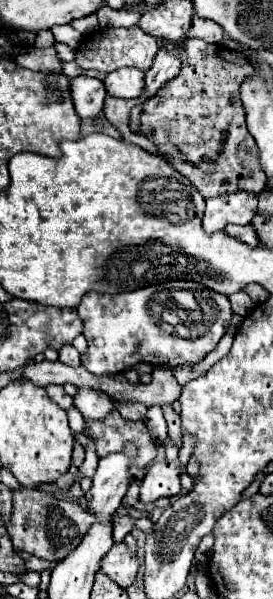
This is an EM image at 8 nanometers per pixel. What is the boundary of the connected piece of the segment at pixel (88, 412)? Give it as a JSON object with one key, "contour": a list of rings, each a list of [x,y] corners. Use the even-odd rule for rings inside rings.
{"contour":[[[79,388],[73,400],[75,400],[75,406],[81,410],[81,414],[89,420],[101,420],[101,416],[107,416],[111,410],[115,410],[109,396],[93,388]]]}

